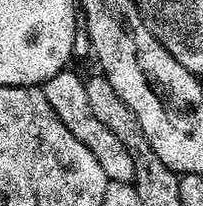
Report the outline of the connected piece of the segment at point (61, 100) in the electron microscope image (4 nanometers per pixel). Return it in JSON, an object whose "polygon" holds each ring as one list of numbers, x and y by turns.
{"polygon":[[67,69,56,73,48,82,41,84,44,97,48,97,48,105,68,125,68,133,76,137,84,145,88,145,88,150,92,152,92,157,100,161,100,169,104,169,107,180,112,183,133,183,134,170,132,169,132,157,128,154,128,149,116,137,116,133,110,132,103,123,92,114,92,108,88,106,88,89,86,79,78,76,73,69]]}

